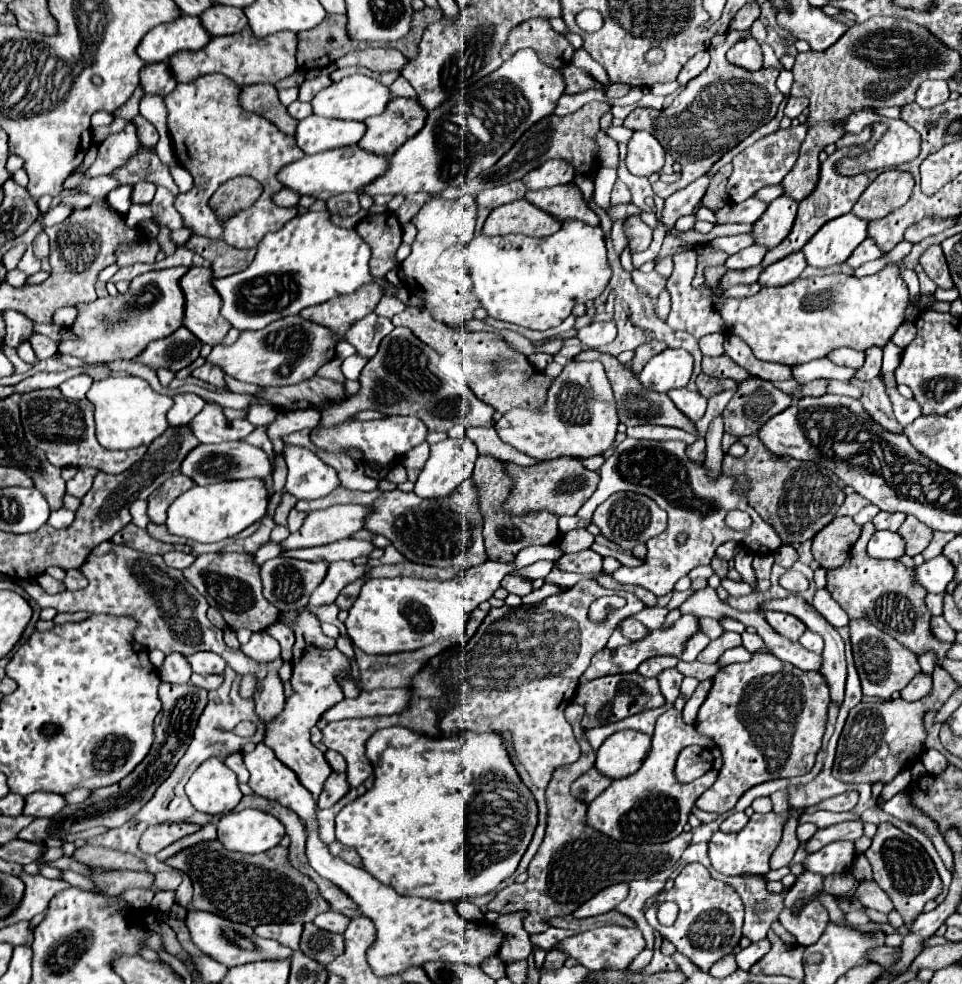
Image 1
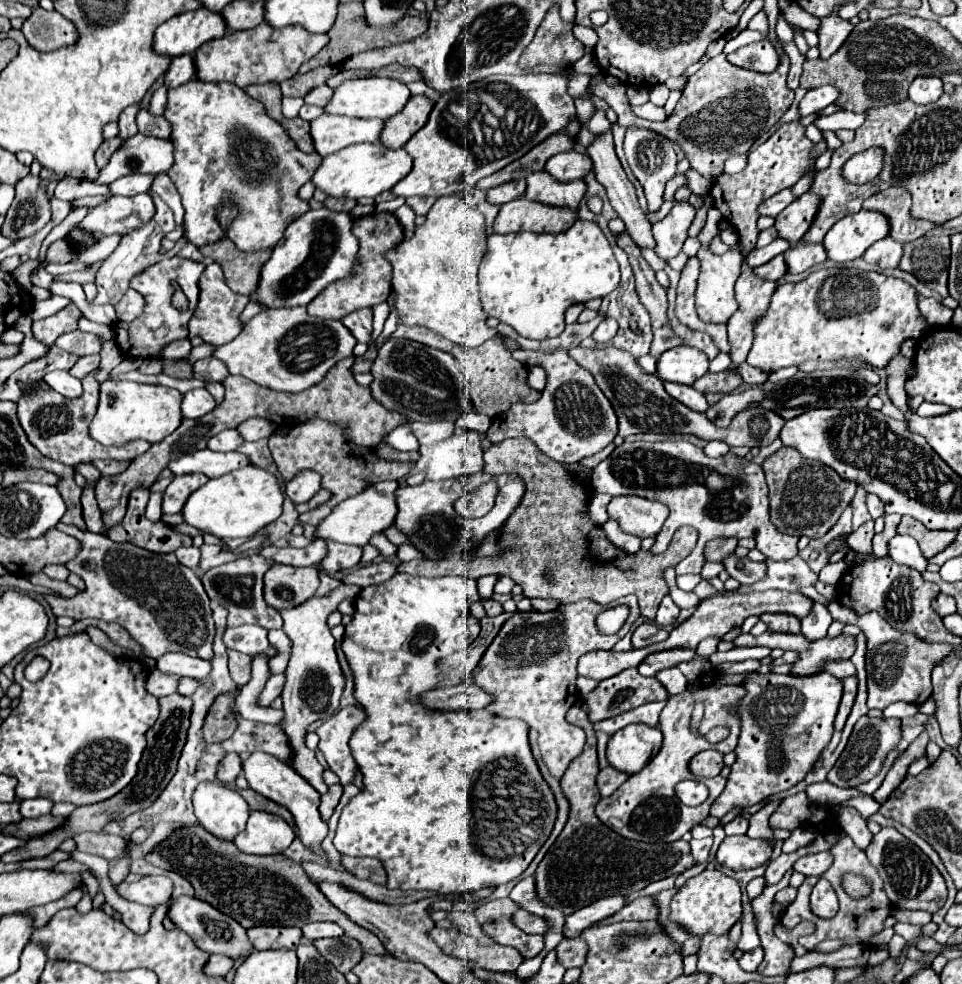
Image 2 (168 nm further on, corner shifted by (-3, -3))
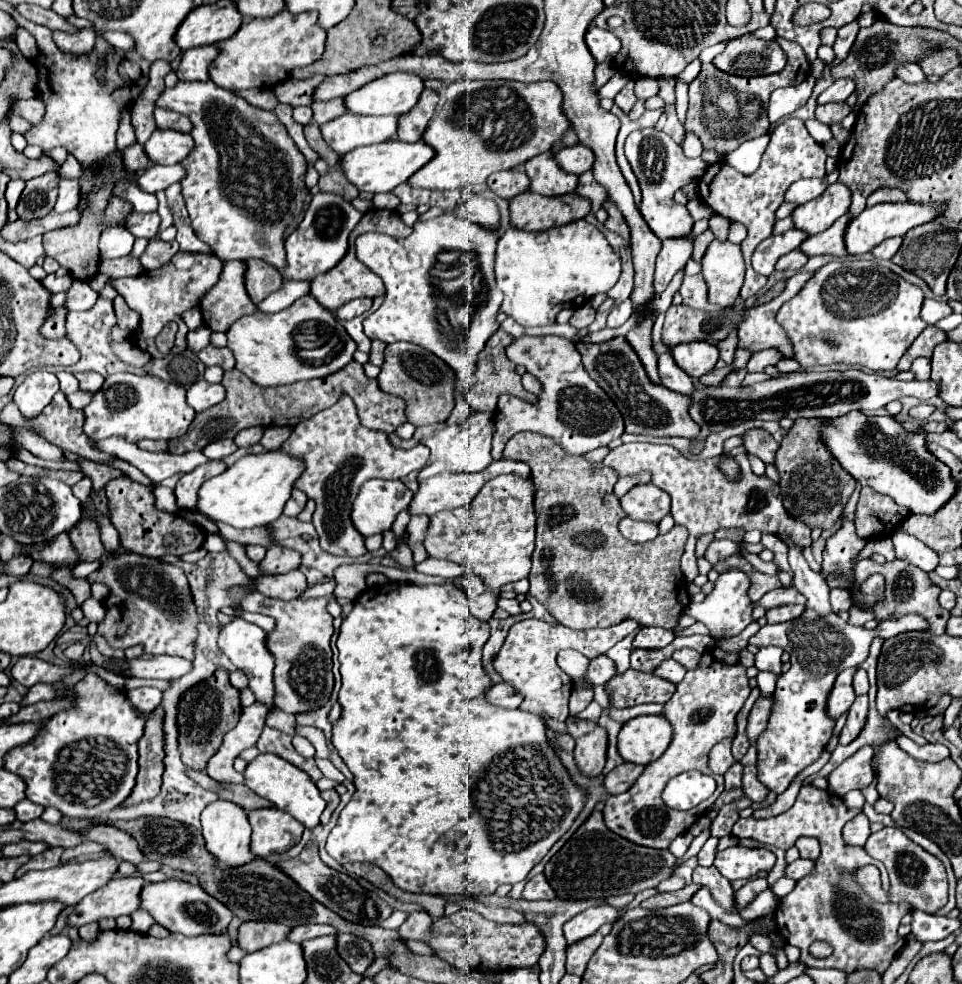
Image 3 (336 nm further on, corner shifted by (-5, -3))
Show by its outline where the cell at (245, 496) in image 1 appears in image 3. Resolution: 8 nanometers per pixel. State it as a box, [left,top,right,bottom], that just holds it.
[196,449,306,529]

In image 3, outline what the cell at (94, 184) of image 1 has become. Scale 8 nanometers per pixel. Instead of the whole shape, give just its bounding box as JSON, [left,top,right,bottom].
[138,165,186,193]

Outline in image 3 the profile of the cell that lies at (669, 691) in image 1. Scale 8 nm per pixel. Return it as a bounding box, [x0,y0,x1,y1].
[654,659,686,683]

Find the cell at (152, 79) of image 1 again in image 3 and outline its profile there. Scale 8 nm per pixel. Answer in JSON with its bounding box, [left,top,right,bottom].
[178,45,220,81]

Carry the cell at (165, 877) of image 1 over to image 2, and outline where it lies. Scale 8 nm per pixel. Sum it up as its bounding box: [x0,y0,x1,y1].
[116,875,174,905]

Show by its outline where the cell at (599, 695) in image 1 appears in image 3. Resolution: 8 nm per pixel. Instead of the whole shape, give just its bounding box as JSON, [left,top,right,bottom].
[606,669,676,707]

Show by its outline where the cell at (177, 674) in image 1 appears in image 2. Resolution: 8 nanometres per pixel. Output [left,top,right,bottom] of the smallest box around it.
[146,669,180,697]

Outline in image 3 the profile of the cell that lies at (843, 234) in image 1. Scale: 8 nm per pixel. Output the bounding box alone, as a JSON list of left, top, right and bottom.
[846,201,944,255]

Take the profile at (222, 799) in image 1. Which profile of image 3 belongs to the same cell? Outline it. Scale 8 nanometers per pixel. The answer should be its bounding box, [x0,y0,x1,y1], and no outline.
[202,801,254,869]

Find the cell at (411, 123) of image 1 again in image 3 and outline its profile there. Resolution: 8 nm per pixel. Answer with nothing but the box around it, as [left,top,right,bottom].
[398,89,438,141]

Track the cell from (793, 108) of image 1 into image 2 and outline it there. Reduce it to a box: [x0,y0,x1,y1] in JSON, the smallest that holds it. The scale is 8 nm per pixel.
[798,85,838,115]

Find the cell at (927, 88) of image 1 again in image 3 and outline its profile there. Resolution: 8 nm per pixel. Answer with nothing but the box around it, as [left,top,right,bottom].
[896,63,926,83]

